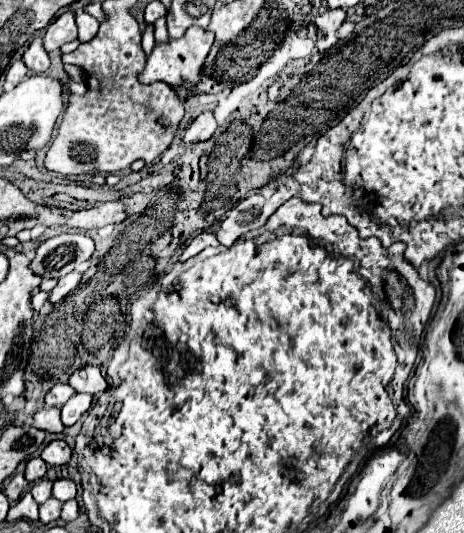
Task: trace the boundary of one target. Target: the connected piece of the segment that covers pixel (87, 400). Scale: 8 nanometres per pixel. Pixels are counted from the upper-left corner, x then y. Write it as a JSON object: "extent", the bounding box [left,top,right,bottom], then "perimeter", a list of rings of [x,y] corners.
{"extent":[62,394,94,426],"perimeter":[[[74,394],[74,396],[62,406],[62,422],[64,422],[66,426],[76,424],[76,422],[84,416],[84,412],[92,406],[92,400],[94,400],[92,394]]]}

